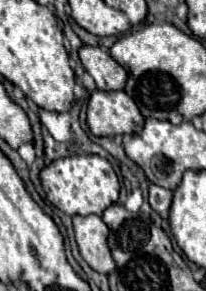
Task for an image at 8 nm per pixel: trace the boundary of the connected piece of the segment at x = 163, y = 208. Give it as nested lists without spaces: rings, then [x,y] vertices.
[[[149,184],[149,206],[155,212],[167,212],[169,206],[171,206],[171,198],[173,198],[171,190],[155,186],[155,184]]]

